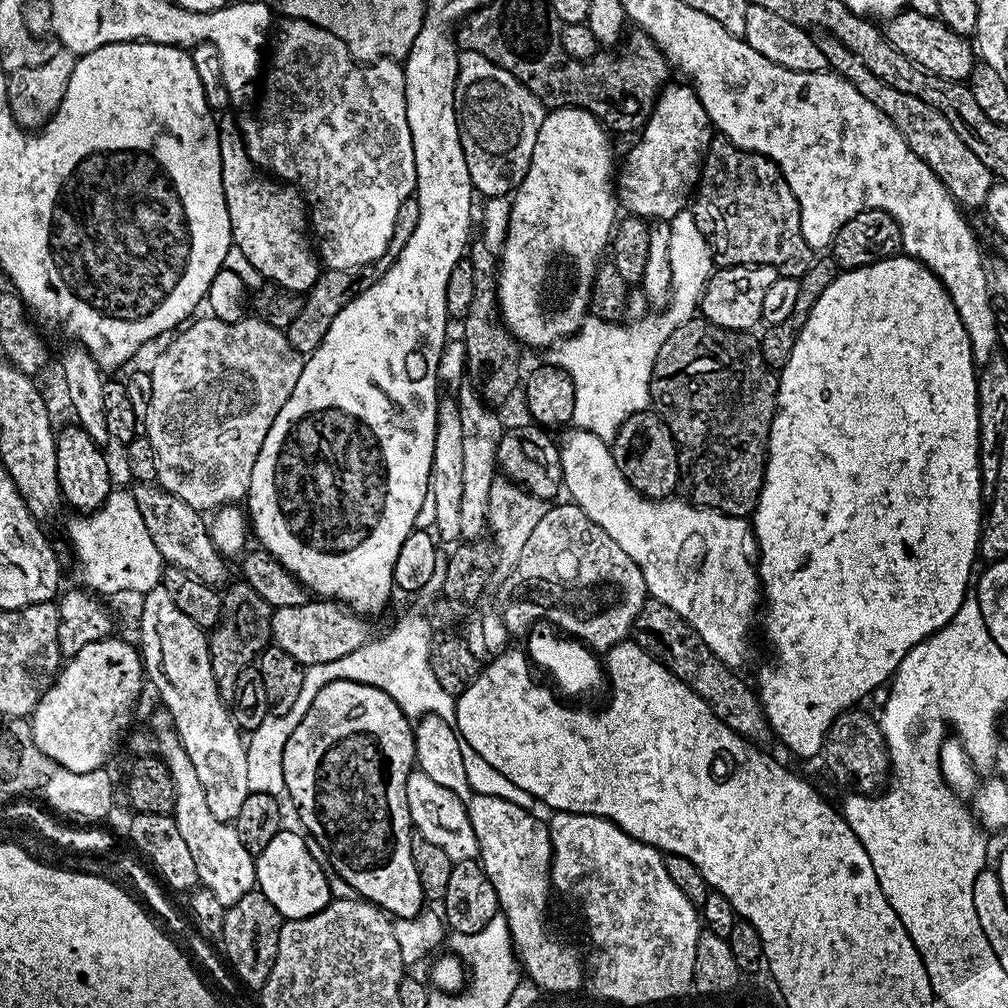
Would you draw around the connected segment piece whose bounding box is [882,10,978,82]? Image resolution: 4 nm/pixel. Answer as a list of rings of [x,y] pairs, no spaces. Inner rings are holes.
[[[901,10],[883,25],[884,37],[891,42],[906,58],[918,62],[918,66],[926,66],[930,74],[938,74],[947,80],[967,81],[972,68],[978,62],[977,53],[970,43],[969,37],[959,36],[950,30],[937,17],[918,14],[911,10]]]

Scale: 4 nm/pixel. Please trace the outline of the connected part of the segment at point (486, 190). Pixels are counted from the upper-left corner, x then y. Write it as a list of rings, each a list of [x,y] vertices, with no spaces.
[[[461,51],[454,102],[466,170],[470,170],[473,189],[484,198],[504,198],[515,193],[528,173],[534,142],[538,142],[538,130],[546,115],[540,99],[530,94],[514,74],[490,62],[490,58]]]

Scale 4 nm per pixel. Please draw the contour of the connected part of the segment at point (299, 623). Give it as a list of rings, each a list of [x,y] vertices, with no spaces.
[[[312,598],[302,606],[282,606],[273,611],[271,643],[305,666],[334,662],[369,642],[368,624],[365,617],[337,601]]]

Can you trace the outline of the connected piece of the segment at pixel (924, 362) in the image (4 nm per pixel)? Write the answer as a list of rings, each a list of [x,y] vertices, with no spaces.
[[[897,254],[874,261],[872,265],[862,266],[860,269],[850,269],[841,271],[826,286],[826,291],[822,293],[822,298],[814,302],[814,310],[810,310],[810,318],[806,318],[806,326],[798,334],[798,342],[794,342],[794,354],[786,362],[784,368],[778,372],[778,387],[776,390],[776,413],[772,421],[776,428],[771,426],[772,448],[770,450],[770,463],[768,464],[768,488],[762,489],[762,498],[758,500],[754,511],[750,517],[753,532],[756,533],[756,546],[758,549],[758,571],[760,574],[760,583],[762,585],[762,620],[764,616],[764,636],[768,639],[768,644],[772,647],[772,661],[764,664],[760,668],[760,688],[758,684],[758,695],[760,705],[764,707],[764,716],[768,720],[768,727],[772,729],[772,735],[778,741],[781,740],[790,751],[796,756],[816,756],[821,755],[824,739],[830,730],[832,723],[836,721],[841,714],[849,711],[860,699],[871,697],[872,692],[878,686],[888,684],[896,674],[896,668],[914,650],[914,646],[922,643],[927,636],[932,636],[942,626],[958,614],[965,596],[970,592],[970,581],[972,576],[972,563],[978,560],[978,549],[982,535],[982,512],[980,516],[980,492],[982,485],[980,483],[980,423],[978,422],[978,394],[976,393],[976,378],[978,375],[978,365],[972,359],[972,347],[970,338],[966,334],[966,326],[962,326],[962,318],[958,318],[958,310],[954,310],[954,302],[950,294],[942,286],[942,282],[935,274],[929,270],[920,260],[907,254]]]

